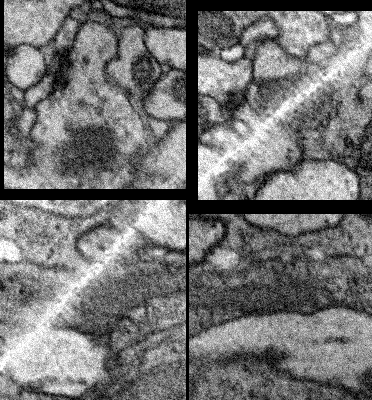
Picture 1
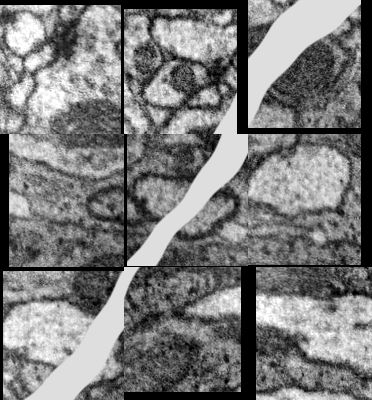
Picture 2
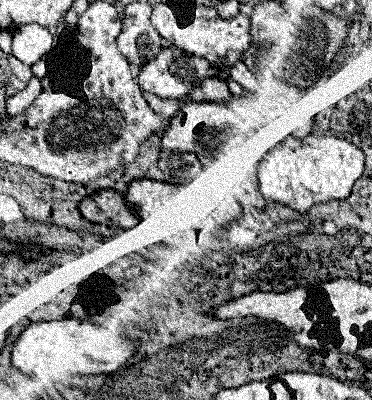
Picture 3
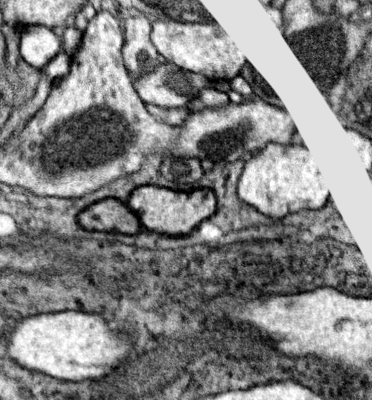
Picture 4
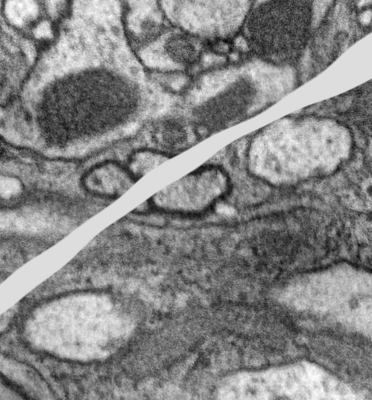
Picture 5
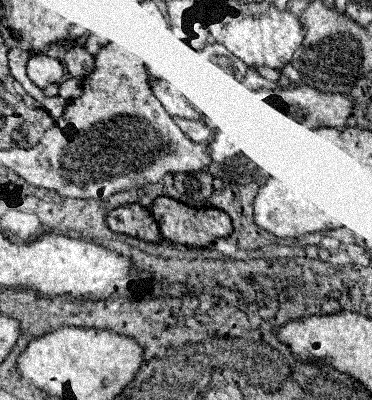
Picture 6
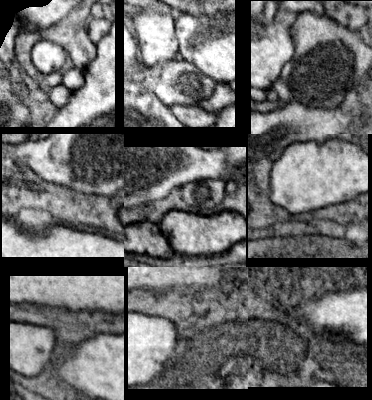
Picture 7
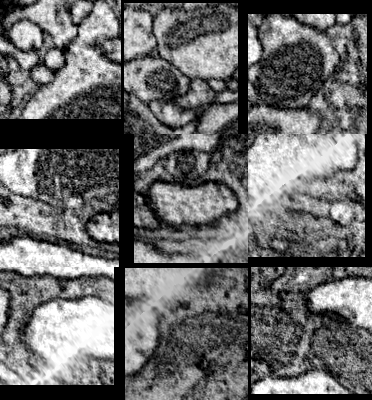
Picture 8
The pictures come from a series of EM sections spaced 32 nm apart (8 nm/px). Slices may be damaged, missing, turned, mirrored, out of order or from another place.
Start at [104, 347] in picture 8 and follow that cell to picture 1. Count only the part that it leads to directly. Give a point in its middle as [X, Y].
[60, 363]

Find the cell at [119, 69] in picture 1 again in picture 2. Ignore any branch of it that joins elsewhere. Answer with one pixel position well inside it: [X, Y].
[139, 55]

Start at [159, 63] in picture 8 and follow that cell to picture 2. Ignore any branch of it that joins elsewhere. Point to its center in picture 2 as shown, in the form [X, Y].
[176, 82]

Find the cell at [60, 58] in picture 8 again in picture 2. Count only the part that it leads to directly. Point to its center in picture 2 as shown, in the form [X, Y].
[48, 52]

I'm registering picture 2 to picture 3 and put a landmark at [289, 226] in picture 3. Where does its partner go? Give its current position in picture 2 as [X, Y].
[273, 227]

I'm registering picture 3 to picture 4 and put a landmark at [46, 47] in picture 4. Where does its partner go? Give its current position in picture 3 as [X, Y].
[38, 46]

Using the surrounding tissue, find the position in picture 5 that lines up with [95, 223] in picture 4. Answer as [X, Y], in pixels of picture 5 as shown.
[97, 187]

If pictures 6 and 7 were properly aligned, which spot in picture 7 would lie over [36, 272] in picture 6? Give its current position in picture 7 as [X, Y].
[62, 285]

